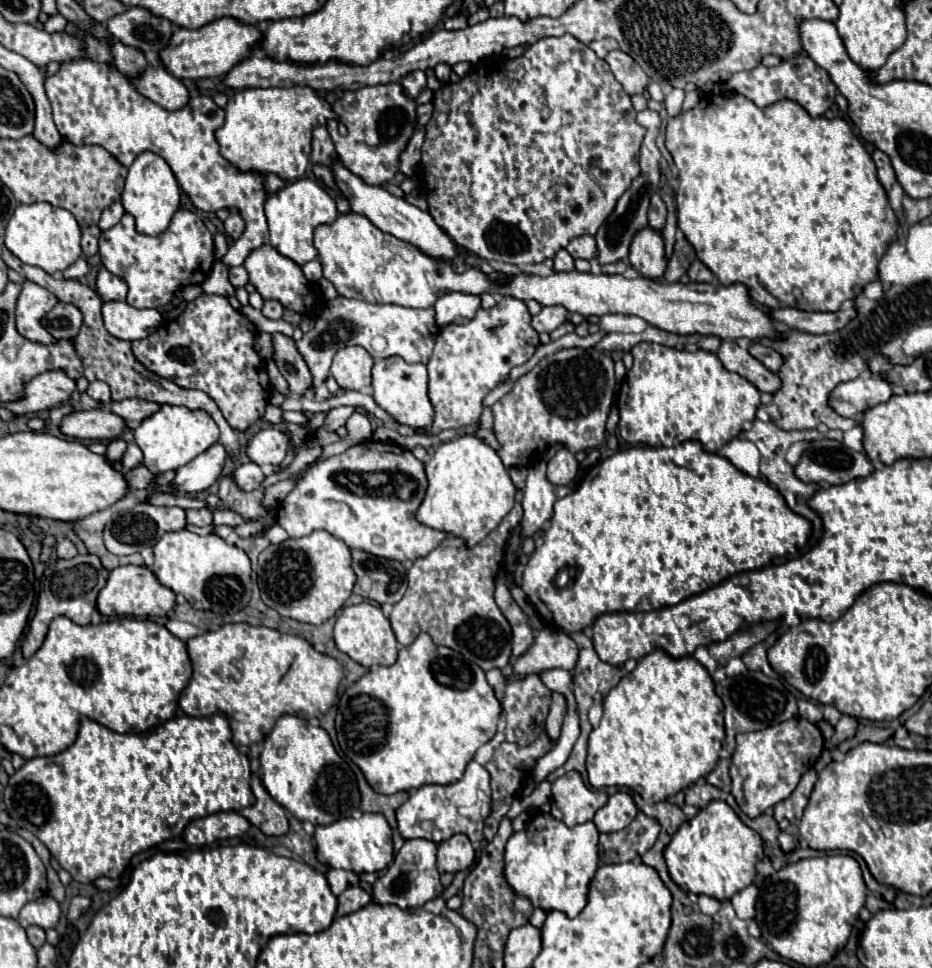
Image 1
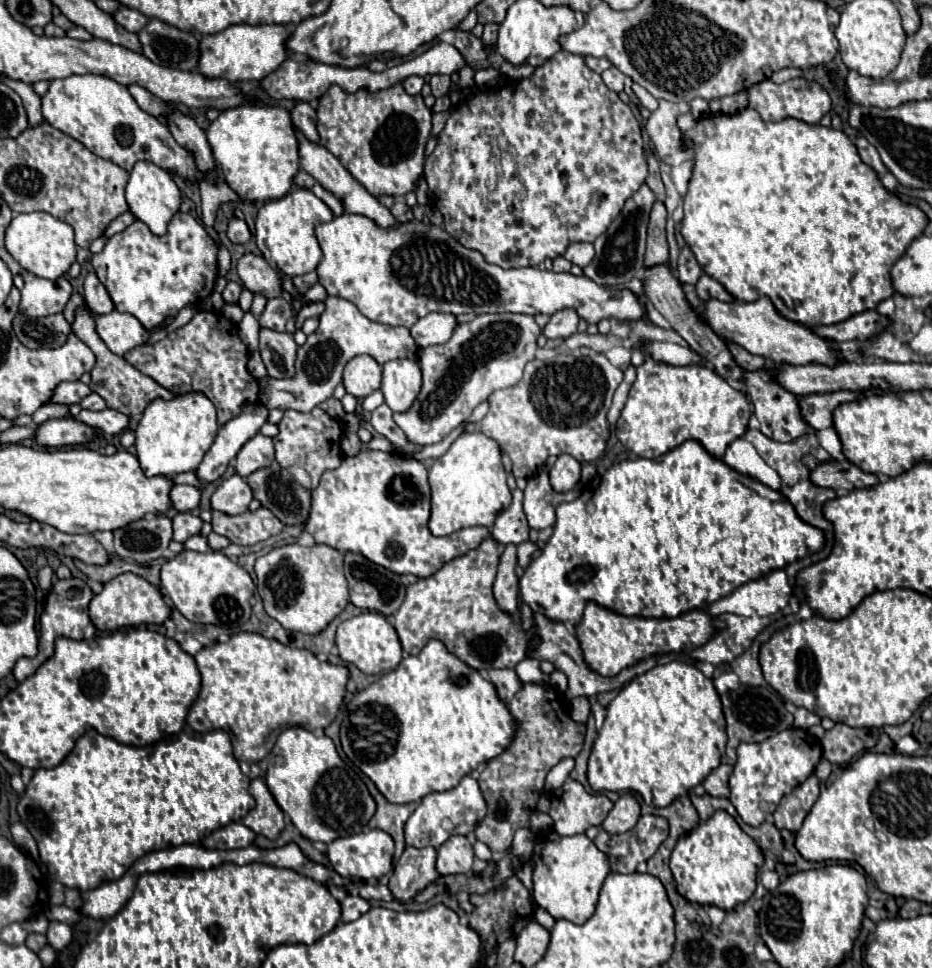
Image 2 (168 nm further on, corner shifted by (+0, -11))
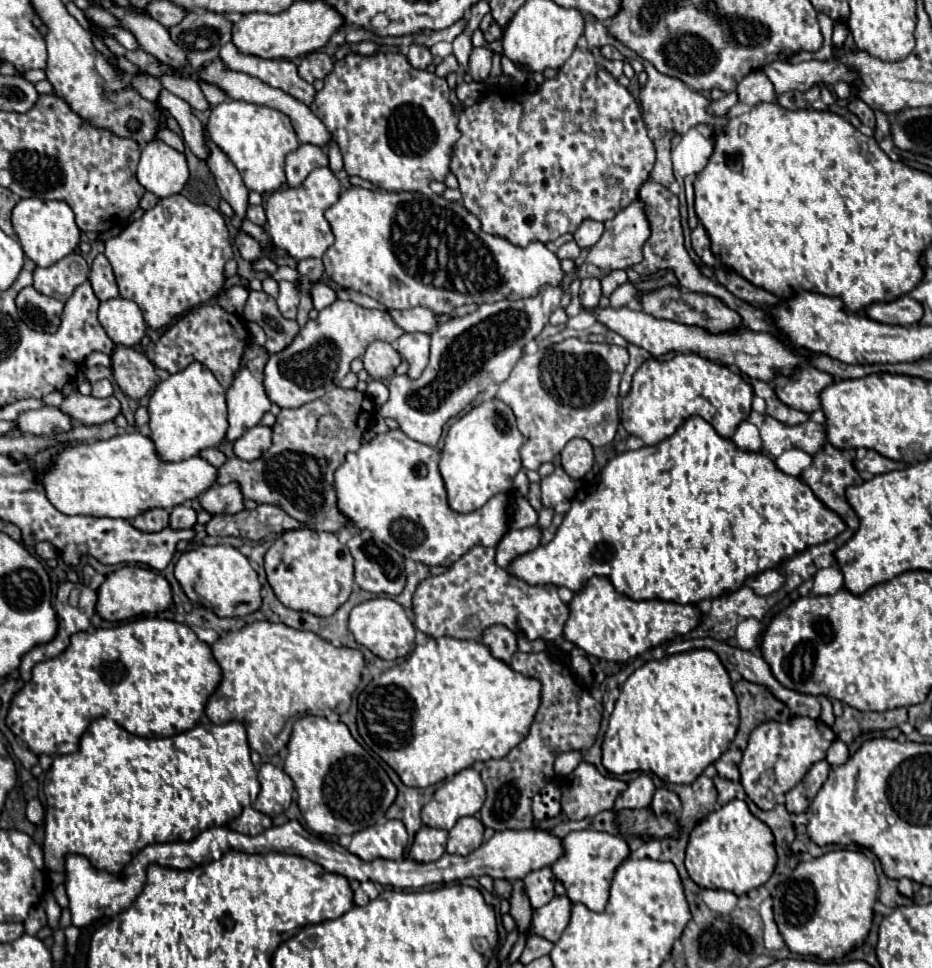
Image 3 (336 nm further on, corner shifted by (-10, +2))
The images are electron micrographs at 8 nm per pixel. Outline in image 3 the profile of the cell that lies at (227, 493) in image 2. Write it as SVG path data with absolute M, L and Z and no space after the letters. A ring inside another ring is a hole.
M235 483L215 485L199 497L199 503L211 515L235 515L243 509L243 495L239 495Z

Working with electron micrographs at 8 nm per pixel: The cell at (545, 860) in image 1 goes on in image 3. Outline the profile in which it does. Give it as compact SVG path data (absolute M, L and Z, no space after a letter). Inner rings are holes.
M571 831L563 839L565 855L553 865L553 873L557 879L563 881L567 889L567 897L573 903L583 903L591 911L601 913L609 899L609 887L611 879L615 875L615 869L629 857L631 849L627 841L621 835L605 833L605 831Z

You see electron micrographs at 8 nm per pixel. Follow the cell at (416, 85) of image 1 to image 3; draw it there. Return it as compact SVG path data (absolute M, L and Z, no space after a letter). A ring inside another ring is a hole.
M413 43L413 45L407 49L407 59L409 59L409 63L411 63L413 67L425 69L427 65L431 65L433 55L431 55L429 47L425 47L425 45L415 45L415 43Z

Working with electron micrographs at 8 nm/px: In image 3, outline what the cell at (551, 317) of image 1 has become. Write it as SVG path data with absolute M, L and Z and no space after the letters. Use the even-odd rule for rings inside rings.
M587 277L581 281L581 291L579 291L579 299L583 309L593 309L595 303L599 303L601 299L601 283L595 277Z

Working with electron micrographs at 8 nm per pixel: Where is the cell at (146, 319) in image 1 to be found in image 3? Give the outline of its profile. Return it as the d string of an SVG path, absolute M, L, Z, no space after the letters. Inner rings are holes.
M121 297L103 301L99 305L99 323L115 345L125 347L137 345L147 331L141 309L133 301Z

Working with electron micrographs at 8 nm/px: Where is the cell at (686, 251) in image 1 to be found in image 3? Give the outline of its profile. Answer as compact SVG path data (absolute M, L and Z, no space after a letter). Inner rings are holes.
M697 225L691 231L691 245L693 245L695 253L705 261L705 265L713 265L715 263L715 257L711 253L711 241L709 241L709 235L707 235L703 225Z

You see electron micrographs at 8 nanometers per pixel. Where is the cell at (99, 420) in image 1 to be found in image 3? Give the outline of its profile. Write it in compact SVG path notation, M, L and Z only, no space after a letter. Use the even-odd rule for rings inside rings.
M41 407L35 411L23 411L17 419L17 431L21 433L31 433L31 435L41 435L41 437L51 437L55 433L63 433L71 429L71 419L63 415L57 407Z

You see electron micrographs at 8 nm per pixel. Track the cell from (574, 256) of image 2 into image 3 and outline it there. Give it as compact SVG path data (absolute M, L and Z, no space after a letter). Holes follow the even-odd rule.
M591 219L583 221L579 225L579 229L573 233L575 243L579 247L593 247L601 239L601 235L603 235L603 223L601 221L591 221Z

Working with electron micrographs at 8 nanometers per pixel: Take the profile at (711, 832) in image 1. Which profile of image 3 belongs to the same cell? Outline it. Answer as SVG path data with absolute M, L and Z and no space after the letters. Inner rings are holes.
M733 799L721 809L709 813L691 833L687 845L685 867L689 877L707 889L725 889L735 895L743 895L749 889L757 889L773 875L777 853L773 847L771 829L757 819L745 801Z

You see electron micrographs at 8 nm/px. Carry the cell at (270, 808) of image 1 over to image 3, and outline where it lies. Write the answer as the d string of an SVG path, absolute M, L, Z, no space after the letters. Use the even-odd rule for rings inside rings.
M265 763L259 769L259 783L261 783L261 791L255 801L255 809L269 817L281 815L291 805L293 799L291 777L283 769Z

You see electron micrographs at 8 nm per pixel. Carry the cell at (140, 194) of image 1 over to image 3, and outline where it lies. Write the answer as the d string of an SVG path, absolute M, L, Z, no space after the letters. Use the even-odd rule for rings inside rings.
M149 141L141 151L137 179L147 191L165 199L179 193L187 183L187 159L181 151L165 145L163 141Z

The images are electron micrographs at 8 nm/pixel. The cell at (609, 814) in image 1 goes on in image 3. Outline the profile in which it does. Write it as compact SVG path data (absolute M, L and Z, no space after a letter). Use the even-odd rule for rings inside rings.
M639 775L617 797L615 809L619 811L619 809L641 809L641 807L647 807L651 803L651 799L653 799L653 793L655 793L653 779L649 775Z

